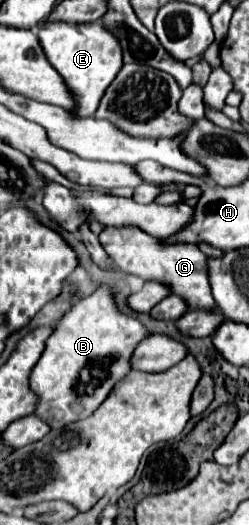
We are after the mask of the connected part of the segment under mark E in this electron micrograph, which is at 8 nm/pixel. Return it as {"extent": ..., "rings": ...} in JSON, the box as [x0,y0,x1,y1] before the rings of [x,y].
{"extent":[38,21,122,117],"rings":[[[40,21],[38,39],[48,55],[48,61],[64,75],[64,81],[76,95],[80,95],[80,115],[92,117],[104,91],[122,69],[122,47],[102,23],[64,23],[64,21]]]}

